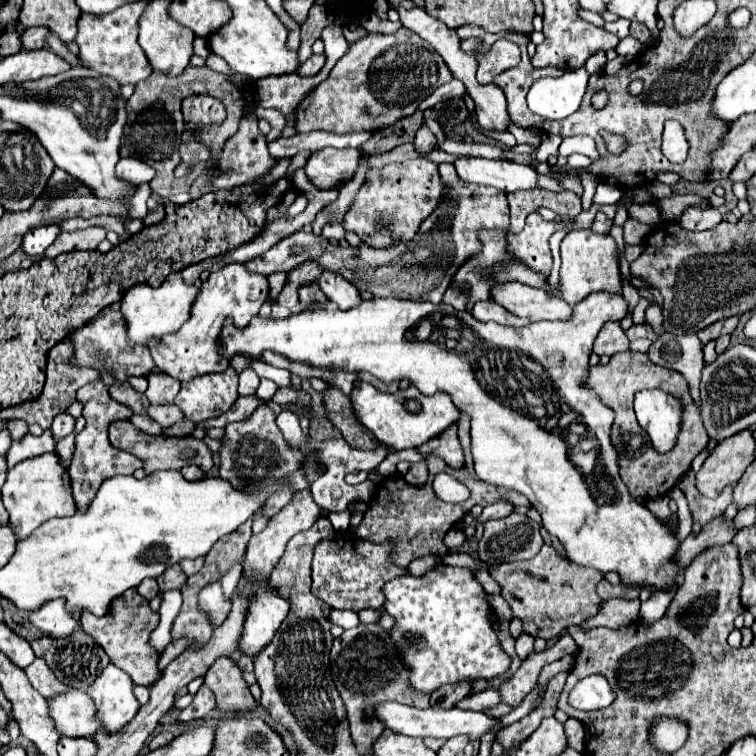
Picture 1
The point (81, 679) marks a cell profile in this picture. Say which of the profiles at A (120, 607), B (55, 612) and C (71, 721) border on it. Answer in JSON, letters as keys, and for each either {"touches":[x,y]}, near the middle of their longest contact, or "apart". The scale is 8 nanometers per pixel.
{"A":{"touches":[95,641]},"B":{"touches":[59,638]},"C":{"touches":[78,688]}}

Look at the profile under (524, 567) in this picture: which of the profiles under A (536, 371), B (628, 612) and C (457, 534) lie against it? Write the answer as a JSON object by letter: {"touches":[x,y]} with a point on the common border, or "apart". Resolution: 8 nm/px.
{"A":{"touches":[584,565]},"B":{"touches":[594,615]},"C":"apart"}

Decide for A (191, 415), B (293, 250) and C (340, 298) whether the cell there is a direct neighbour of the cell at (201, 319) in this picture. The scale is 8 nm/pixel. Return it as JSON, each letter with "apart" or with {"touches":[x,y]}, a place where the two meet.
{"A":{"touches":[204,374]},"B":{"touches":[254,272]},"C":"apart"}

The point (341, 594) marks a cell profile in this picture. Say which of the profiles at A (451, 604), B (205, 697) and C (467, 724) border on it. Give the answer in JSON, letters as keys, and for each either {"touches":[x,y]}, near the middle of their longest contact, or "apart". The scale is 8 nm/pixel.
{"A":{"touches":[385,584]},"B":"apart","C":"apart"}

